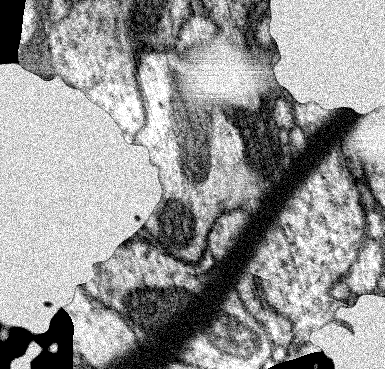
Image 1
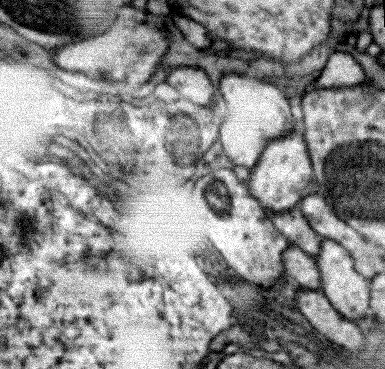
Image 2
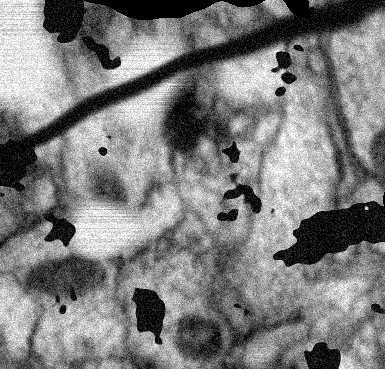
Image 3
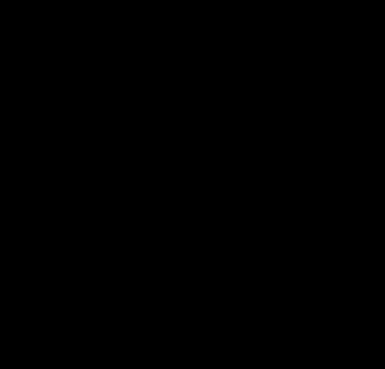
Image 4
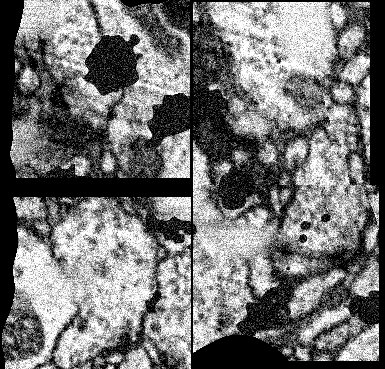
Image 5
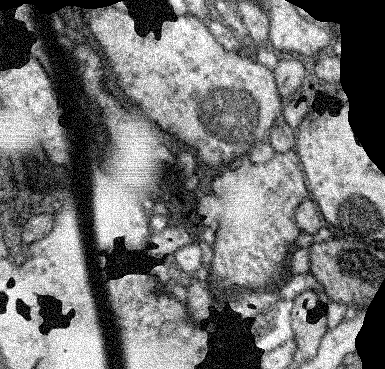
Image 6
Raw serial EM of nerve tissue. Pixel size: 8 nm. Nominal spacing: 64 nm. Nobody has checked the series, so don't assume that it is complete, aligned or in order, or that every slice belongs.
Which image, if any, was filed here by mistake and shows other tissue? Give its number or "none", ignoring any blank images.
2

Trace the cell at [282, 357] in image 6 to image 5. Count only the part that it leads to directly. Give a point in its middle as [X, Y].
[336, 338]

